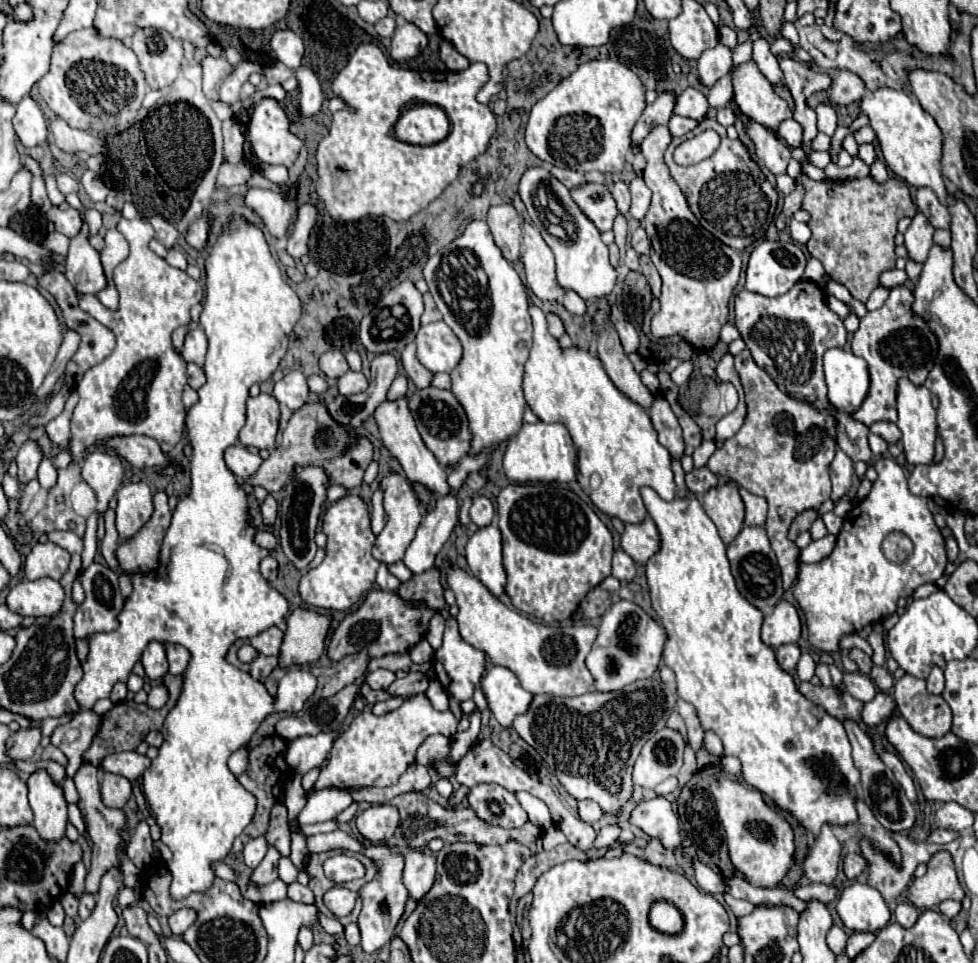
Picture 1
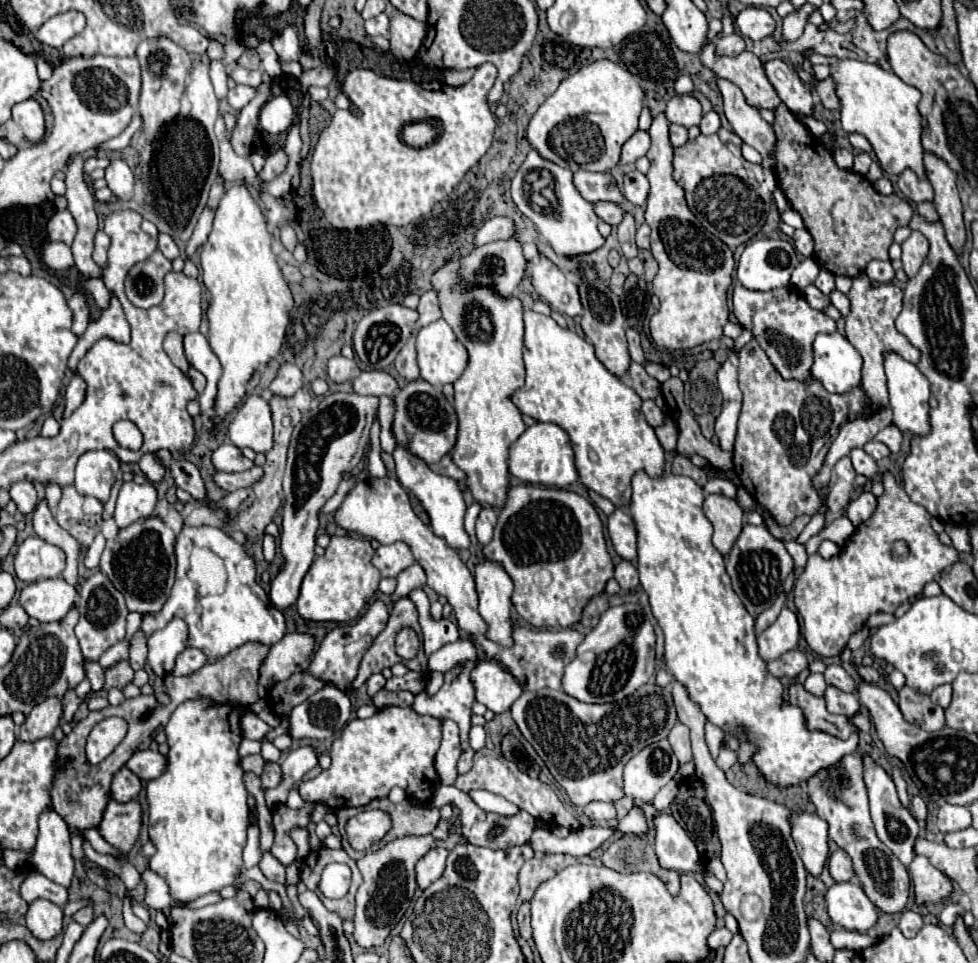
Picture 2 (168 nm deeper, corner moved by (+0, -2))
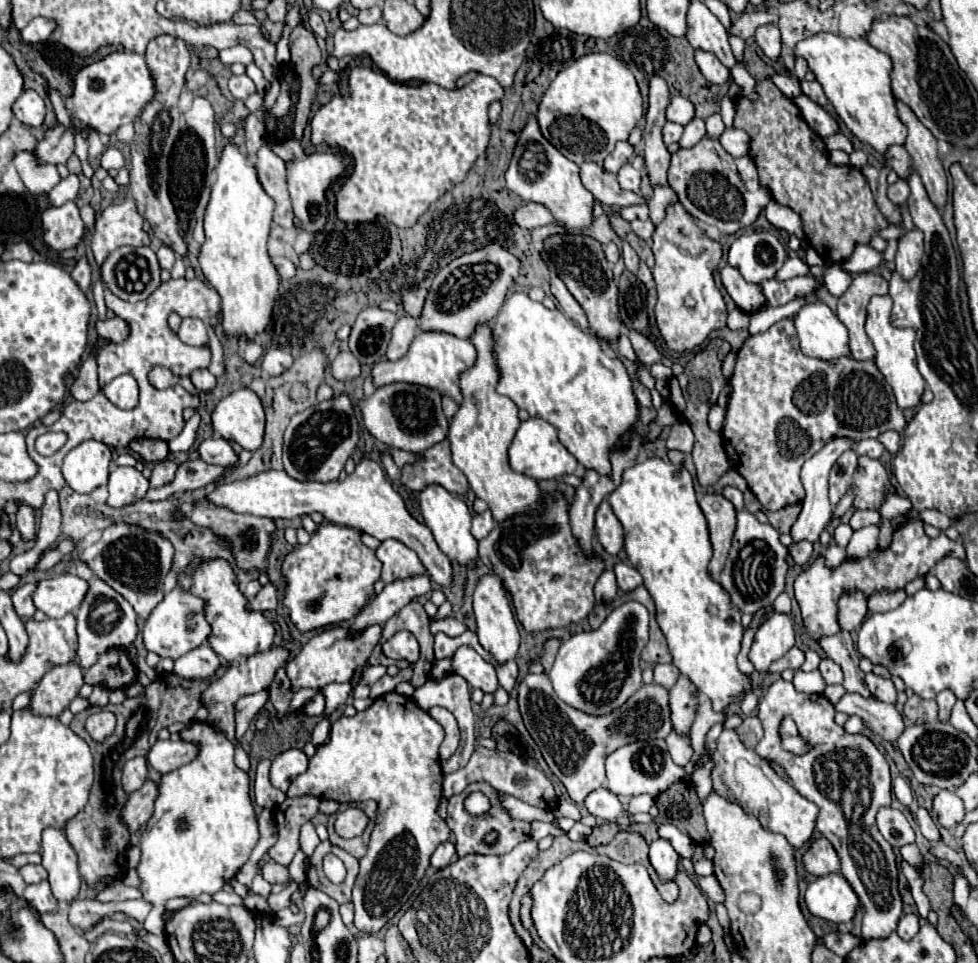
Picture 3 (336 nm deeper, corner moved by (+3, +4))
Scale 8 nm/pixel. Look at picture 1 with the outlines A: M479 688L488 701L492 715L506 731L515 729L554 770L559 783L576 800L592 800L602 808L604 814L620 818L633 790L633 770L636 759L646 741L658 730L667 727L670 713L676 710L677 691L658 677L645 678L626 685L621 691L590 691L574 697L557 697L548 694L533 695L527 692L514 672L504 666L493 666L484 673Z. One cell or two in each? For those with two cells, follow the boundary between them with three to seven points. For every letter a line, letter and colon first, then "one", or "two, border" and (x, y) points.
A: two, border (534, 695), (527, 709), (513, 720), (512, 728)

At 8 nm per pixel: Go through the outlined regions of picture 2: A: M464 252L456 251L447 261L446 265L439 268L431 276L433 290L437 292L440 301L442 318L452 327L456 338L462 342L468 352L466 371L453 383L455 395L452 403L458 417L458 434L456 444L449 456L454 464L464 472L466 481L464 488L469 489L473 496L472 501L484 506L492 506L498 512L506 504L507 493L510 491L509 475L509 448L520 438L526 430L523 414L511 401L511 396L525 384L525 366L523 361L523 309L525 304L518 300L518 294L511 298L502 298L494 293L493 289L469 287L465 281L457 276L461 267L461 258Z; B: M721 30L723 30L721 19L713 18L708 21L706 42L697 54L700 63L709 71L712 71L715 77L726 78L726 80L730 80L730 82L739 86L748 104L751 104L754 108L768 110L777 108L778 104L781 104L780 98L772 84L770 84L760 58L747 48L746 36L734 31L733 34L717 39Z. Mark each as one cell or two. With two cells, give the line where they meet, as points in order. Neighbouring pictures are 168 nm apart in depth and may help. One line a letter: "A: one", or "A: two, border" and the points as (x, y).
A: one
B: two, border (717, 39), (715, 41), (715, 50), (723, 55), (735, 55), (747, 48)

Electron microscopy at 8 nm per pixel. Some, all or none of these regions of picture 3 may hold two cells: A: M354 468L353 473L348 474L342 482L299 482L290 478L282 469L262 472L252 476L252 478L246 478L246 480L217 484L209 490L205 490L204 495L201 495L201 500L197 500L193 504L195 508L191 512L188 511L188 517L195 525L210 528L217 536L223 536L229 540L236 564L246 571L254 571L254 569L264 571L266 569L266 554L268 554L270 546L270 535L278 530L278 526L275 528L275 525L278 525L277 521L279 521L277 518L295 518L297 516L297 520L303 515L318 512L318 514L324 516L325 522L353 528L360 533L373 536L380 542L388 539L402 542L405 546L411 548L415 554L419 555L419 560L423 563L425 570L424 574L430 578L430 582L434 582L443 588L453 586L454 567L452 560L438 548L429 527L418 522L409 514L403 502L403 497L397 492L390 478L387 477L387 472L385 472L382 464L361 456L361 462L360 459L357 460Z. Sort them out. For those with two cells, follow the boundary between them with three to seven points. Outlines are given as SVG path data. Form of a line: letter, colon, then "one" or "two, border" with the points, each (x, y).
A: two, border (203, 495), (218, 505), (228, 507), (234, 511), (268, 517), (276, 522)

